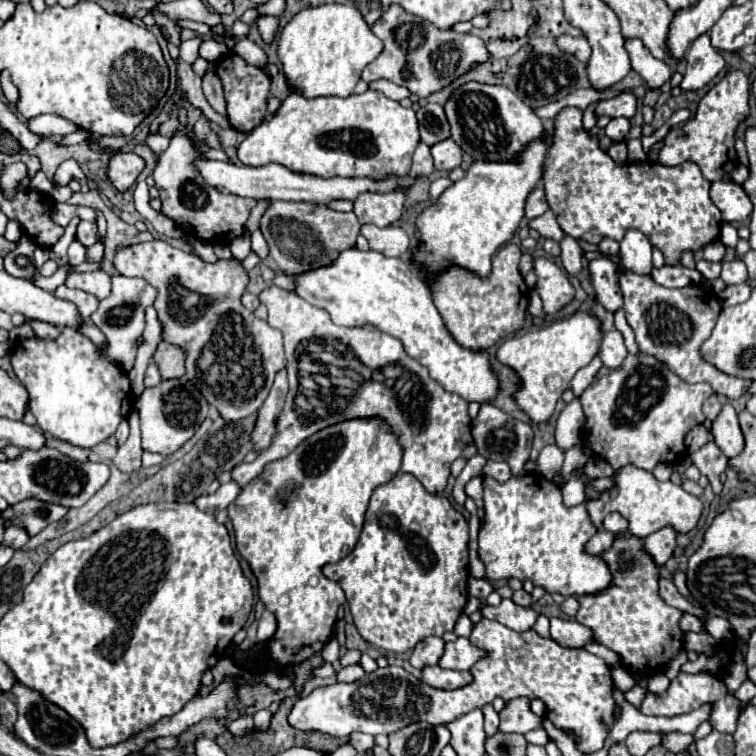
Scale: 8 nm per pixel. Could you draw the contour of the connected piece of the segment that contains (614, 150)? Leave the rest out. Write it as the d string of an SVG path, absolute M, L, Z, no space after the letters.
M625 140L615 142L615 144L607 150L607 154L609 154L613 160L617 160L617 162L625 162L625 160L627 160L627 144L625 144Z

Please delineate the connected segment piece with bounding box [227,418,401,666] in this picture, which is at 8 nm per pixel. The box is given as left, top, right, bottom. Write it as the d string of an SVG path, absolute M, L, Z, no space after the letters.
M369 418L369 422L347 420L313 434L289 456L265 466L263 474L249 482L227 508L237 550L249 562L257 578L261 602L267 610L273 610L277 620L277 630L267 642L267 656L279 666L301 664L321 652L329 642L337 622L337 610L345 604L345 594L337 582L323 574L323 566L343 560L355 548L373 490L387 484L399 472L399 466L401 446L397 446L397 438L389 434L389 426L381 426L377 418Z

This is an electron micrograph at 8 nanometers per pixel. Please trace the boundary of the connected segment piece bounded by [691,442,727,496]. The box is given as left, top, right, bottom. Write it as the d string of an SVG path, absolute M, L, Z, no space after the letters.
M709 442L709 444L705 444L703 448L699 448L697 452L691 454L691 462L699 468L701 474L705 474L709 478L713 492L719 496L721 490L723 490L719 474L727 468L725 454L721 454L721 450L713 442Z

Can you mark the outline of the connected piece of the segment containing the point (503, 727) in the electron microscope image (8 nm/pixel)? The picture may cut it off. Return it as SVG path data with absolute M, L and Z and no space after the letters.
M517 698L517 702L507 702L499 718L501 718L499 724L501 732L525 734L541 726L541 718L529 710L529 702L525 702L525 698Z

